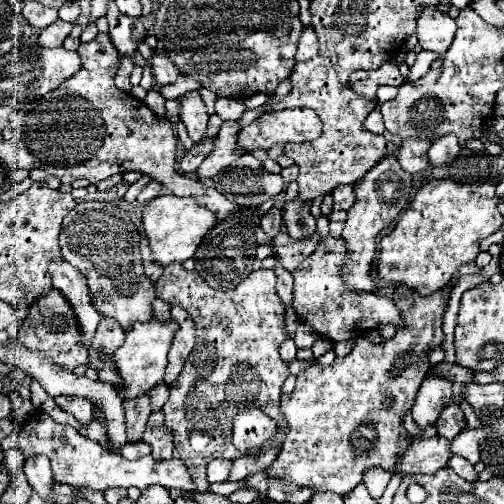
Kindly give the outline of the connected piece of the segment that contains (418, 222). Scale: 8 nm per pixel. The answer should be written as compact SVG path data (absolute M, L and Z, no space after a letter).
M433 179L413 197L395 229L381 237L379 277L387 283L403 283L421 295L431 295L449 283L459 265L475 261L479 243L501 229L493 183L457 183Z

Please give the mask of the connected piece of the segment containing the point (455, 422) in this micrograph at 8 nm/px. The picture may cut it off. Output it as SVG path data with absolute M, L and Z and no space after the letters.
M451 403L447 405L439 419L437 419L437 431L439 431L439 437L445 437L445 439L453 439L459 435L461 429L465 429L465 417L463 417L463 411L459 405Z

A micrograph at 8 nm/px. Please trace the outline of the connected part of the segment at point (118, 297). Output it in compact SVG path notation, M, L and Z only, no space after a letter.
M109 193L103 199L79 201L75 205L75 209L69 211L67 217L63 219L59 243L61 243L63 257L87 277L91 303L103 317L115 319L125 331L129 331L133 327L133 323L137 323L137 321L153 319L151 303L155 301L155 287L147 279L147 275L143 273L143 263L141 263L141 255L139 255L139 231L137 231L137 225L131 221L129 211L123 207L123 201L119 201L119 197Z

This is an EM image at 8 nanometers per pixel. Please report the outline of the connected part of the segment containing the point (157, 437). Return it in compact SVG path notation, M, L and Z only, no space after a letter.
M165 427L147 429L143 433L143 443L147 443L151 447L151 455L157 461L169 459L173 453L173 435L169 435L169 431L165 431Z

